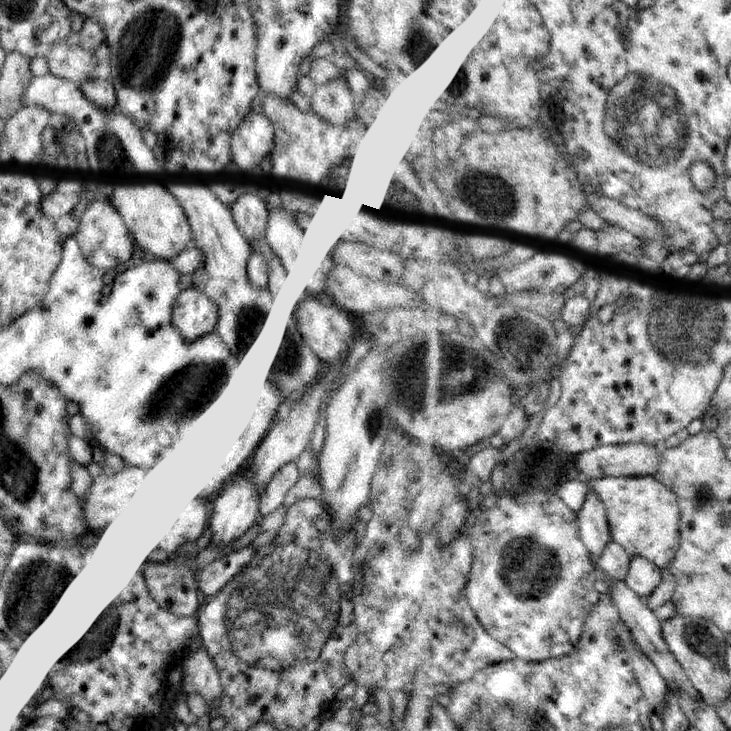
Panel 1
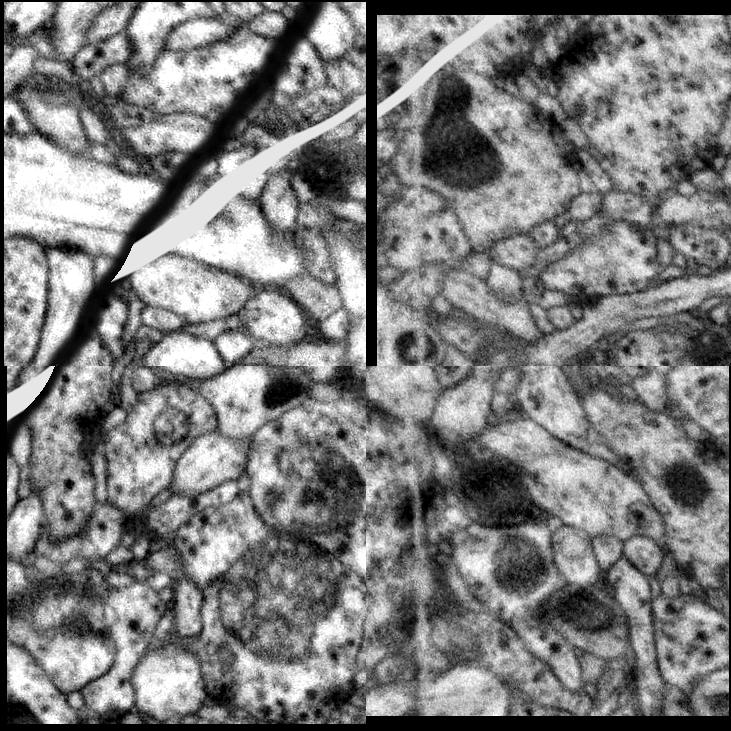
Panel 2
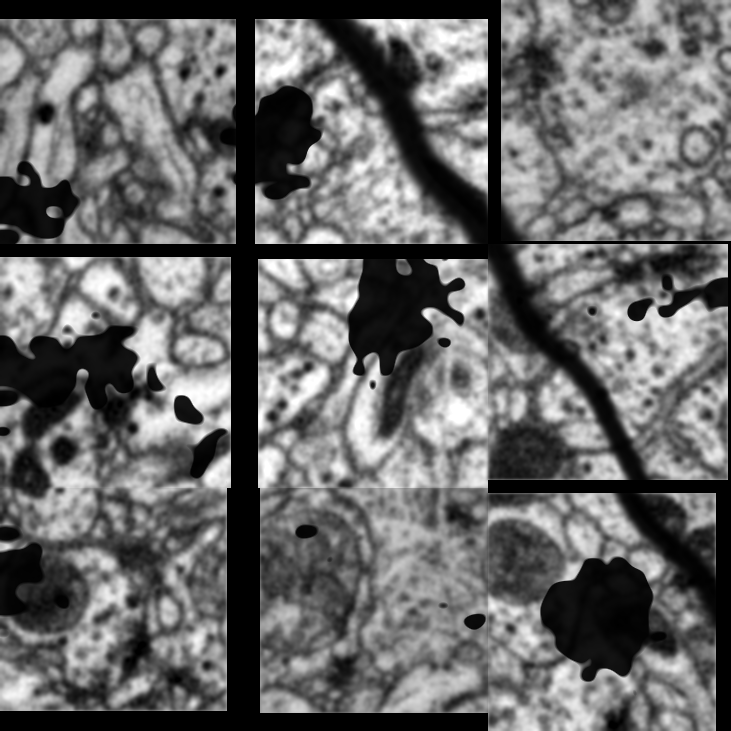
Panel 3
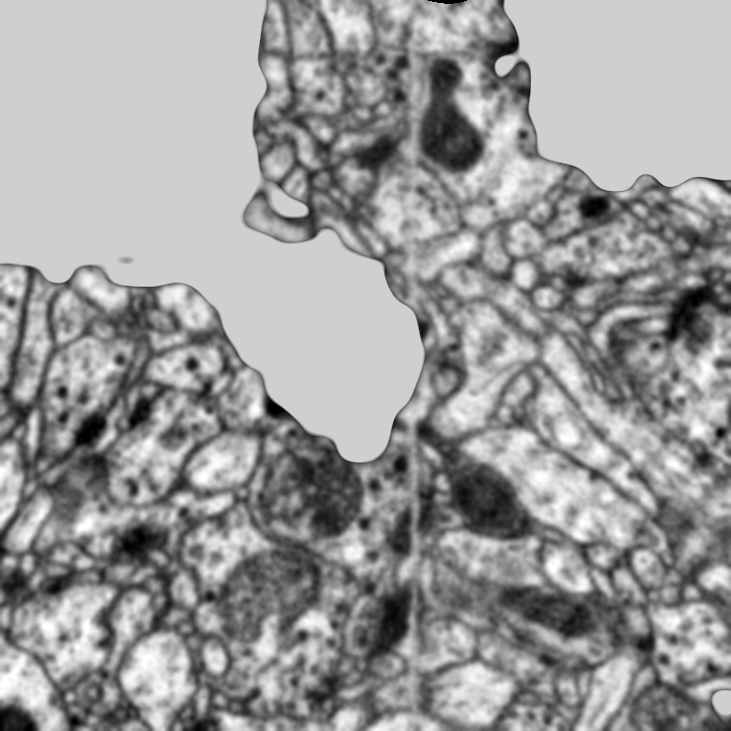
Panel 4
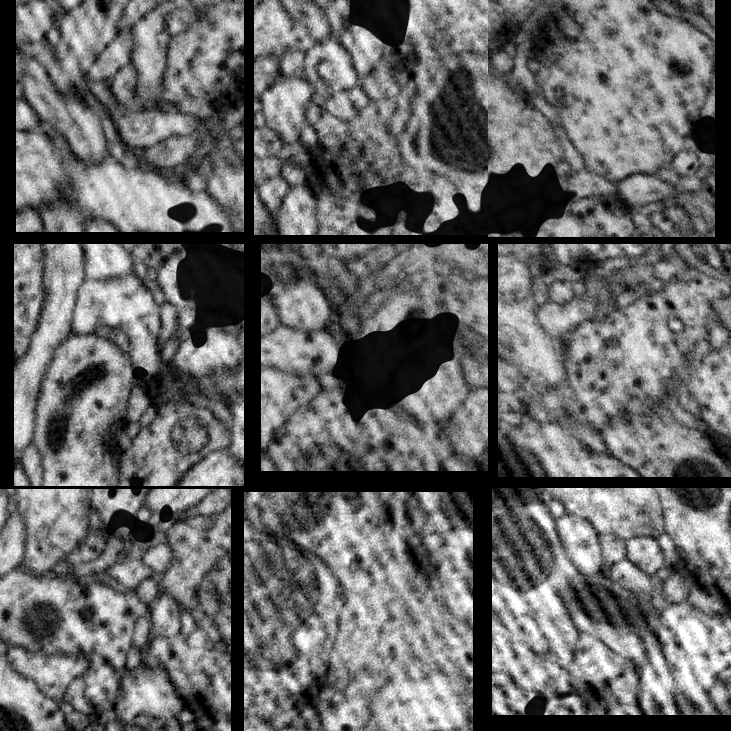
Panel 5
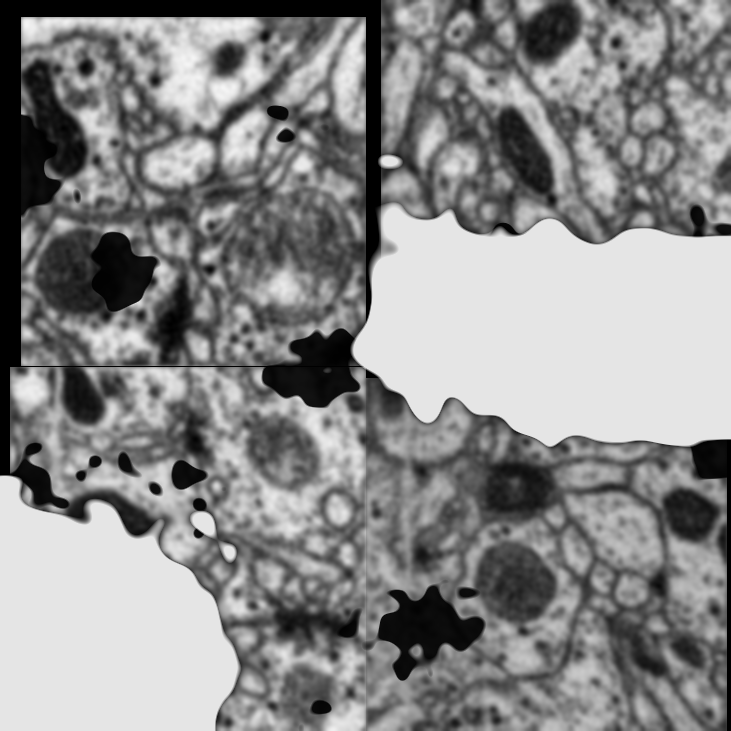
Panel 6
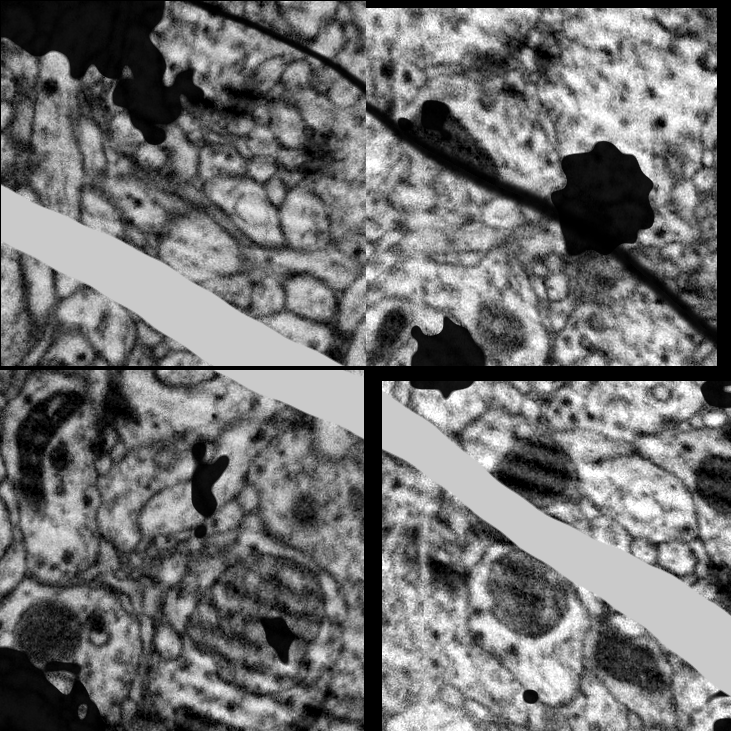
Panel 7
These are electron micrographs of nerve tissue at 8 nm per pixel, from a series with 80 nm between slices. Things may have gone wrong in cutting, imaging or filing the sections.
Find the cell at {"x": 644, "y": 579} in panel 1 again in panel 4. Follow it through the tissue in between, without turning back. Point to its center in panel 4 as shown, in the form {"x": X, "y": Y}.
{"x": 649, "y": 568}

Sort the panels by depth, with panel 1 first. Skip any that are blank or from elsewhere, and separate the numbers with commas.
1, 6, 3, 7, 5, 2, 4

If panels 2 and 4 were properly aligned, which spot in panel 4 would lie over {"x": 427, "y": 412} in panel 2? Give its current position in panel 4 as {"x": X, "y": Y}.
{"x": 430, "y": 423}

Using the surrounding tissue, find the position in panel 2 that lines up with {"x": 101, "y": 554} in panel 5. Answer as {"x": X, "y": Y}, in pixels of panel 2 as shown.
{"x": 116, "y": 549}

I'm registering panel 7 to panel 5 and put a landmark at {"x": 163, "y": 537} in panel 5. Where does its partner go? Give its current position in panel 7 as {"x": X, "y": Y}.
{"x": 166, "y": 552}

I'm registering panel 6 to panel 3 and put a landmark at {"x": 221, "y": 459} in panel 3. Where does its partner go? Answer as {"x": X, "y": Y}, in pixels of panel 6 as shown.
{"x": 243, "y": 105}

